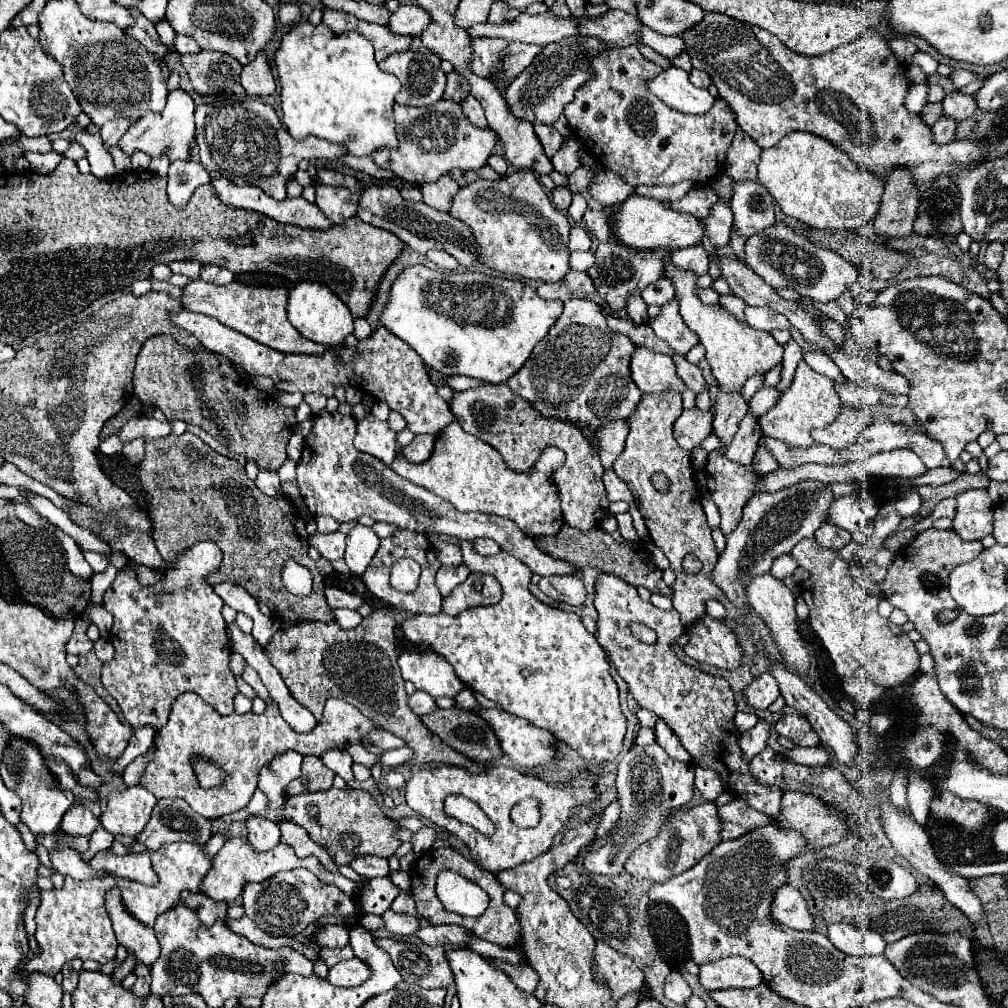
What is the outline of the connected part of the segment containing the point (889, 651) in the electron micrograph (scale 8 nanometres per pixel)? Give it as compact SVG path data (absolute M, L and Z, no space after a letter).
M804 539L792 549L798 565L810 571L810 577L800 583L802 597L812 609L808 619L810 627L826 647L838 675L852 677L858 667L864 667L882 687L892 689L904 685L920 673L920 653L902 629L892 631L892 623L880 617L878 597L854 583L848 561L834 555L834 551L820 547L814 539Z

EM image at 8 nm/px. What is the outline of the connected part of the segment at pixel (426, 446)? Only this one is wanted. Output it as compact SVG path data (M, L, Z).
M416 435L414 441L402 449L402 457L410 463L424 463L432 455L435 441L432 435Z

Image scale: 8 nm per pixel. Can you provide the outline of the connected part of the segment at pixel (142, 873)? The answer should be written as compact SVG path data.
M106 849L96 853L88 863L94 871L104 871L120 879L132 879L144 885L156 883L156 873L152 869L148 853L126 853L120 857Z

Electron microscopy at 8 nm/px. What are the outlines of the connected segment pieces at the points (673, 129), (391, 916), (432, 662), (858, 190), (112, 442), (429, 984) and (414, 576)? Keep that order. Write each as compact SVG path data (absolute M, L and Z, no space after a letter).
M622 47L622 49L606 49L600 51L594 59L590 59L590 67L594 71L594 79L584 83L584 87L576 89L574 101L564 107L564 115L568 125L576 131L588 151L600 159L600 163L618 173L630 185L674 185L684 179L708 183L712 177L724 171L726 167L726 149L730 147L736 131L736 119L728 111L728 103L718 99L714 107L706 115L684 115L676 109L670 109L656 95L652 95L646 87L646 81L655 78L663 68L648 61L638 47Z
M386 911L382 915L382 919L386 921L386 929L394 935L400 935L400 937L410 937L416 933L416 929L420 927L418 919L416 917L410 917L410 915L396 915L394 911Z
M402 653L398 657L398 665L400 665L402 677L406 681L412 681L416 685L416 689L426 691L434 699L436 697L454 697L464 687L464 683L456 677L452 665L446 659L442 659L438 653L422 653L422 655L420 653Z
M802 131L788 133L774 147L762 151L756 181L788 217L826 231L854 231L872 221L884 191L884 181L856 167L844 151L818 135Z
M116 435L106 437L106 439L100 443L100 451L102 451L104 455L114 455L114 453L120 453L120 451L122 451L122 443L120 443L120 439L118 439Z
M378 939L378 945L388 951L394 967L400 971L402 979L408 983L418 983L424 989L448 987L454 983L454 975L444 951L452 947L438 945L428 947L424 943L398 941L398 939Z
M398 559L390 571L390 583L394 589L404 591L404 587L416 587L420 573L416 573L416 563L412 559Z

